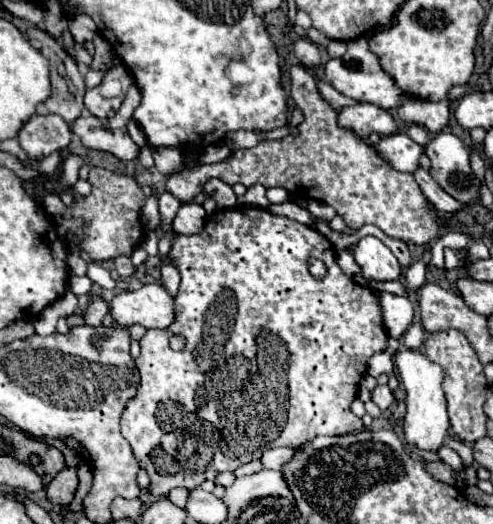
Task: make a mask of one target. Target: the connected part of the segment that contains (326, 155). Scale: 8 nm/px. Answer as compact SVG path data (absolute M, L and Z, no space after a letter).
M291 67L291 99L305 115L305 121L299 125L299 135L277 141L259 141L251 149L233 151L225 163L185 169L169 177L167 191L181 203L187 203L199 195L205 181L211 177L217 177L227 185L243 183L245 187L251 187L261 183L263 187L283 187L291 195L305 195L305 199L331 205L351 229L377 225L385 235L421 247L427 247L441 237L443 225L439 213L427 207L429 201L421 193L413 173L393 169L373 145L365 143L351 129L341 127L337 111L321 99L313 77L303 67Z

